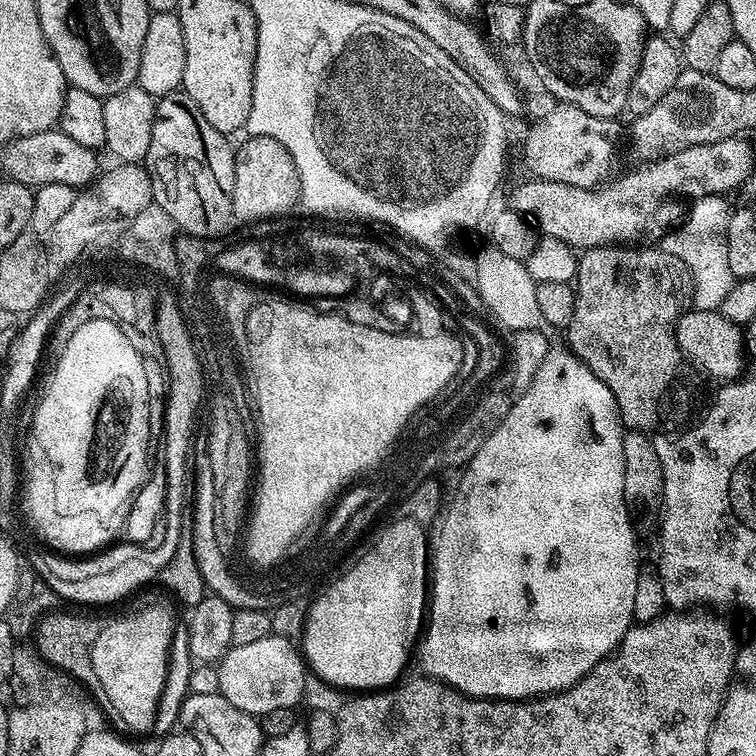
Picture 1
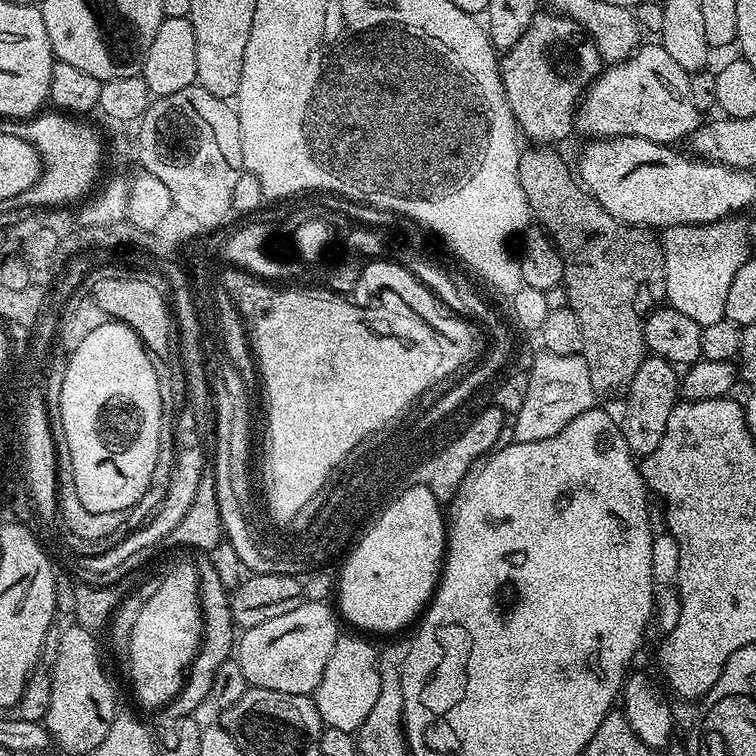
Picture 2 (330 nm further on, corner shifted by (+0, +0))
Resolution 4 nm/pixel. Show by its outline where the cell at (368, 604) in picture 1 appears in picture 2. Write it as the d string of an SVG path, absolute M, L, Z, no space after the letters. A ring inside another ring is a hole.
M424 488L410 490L366 538L355 541L352 552L340 568L339 615L364 634L396 632L415 621L435 593L446 555L446 516L436 513L436 504Z

